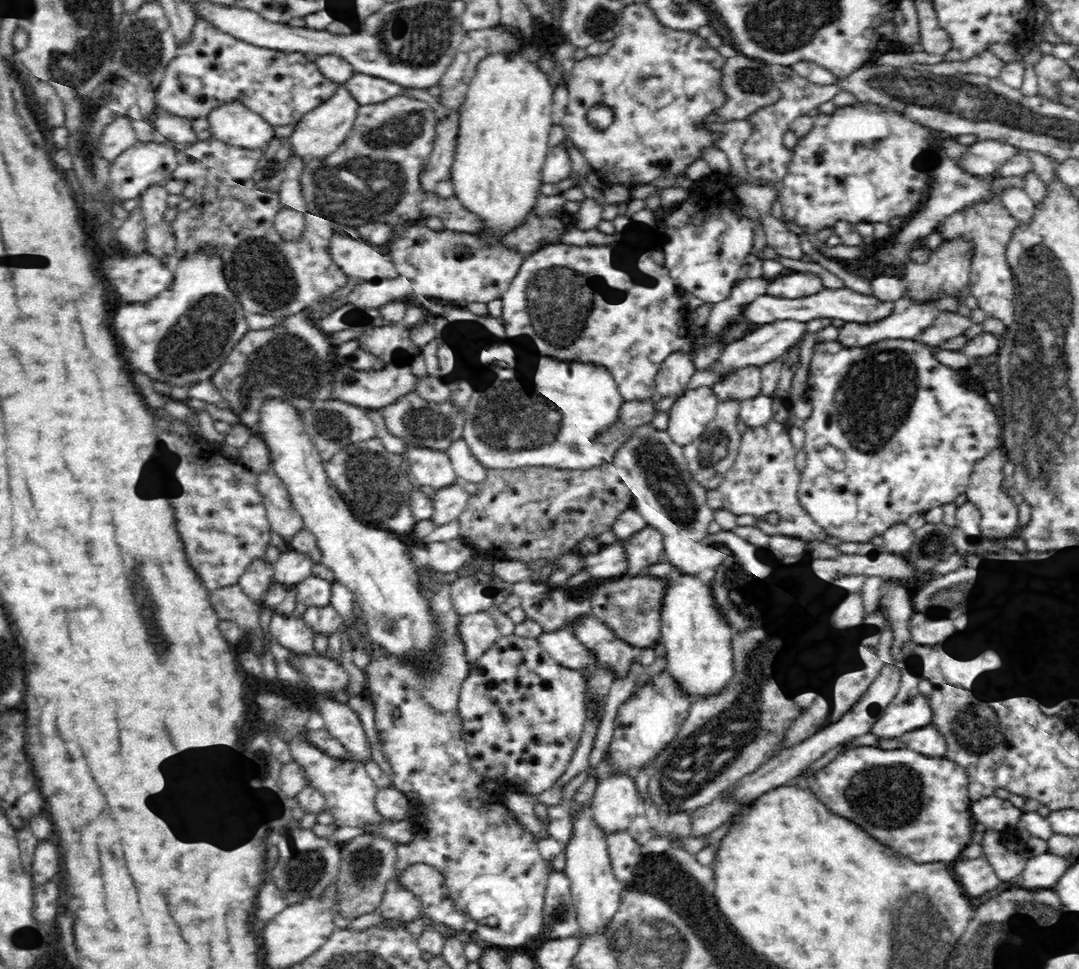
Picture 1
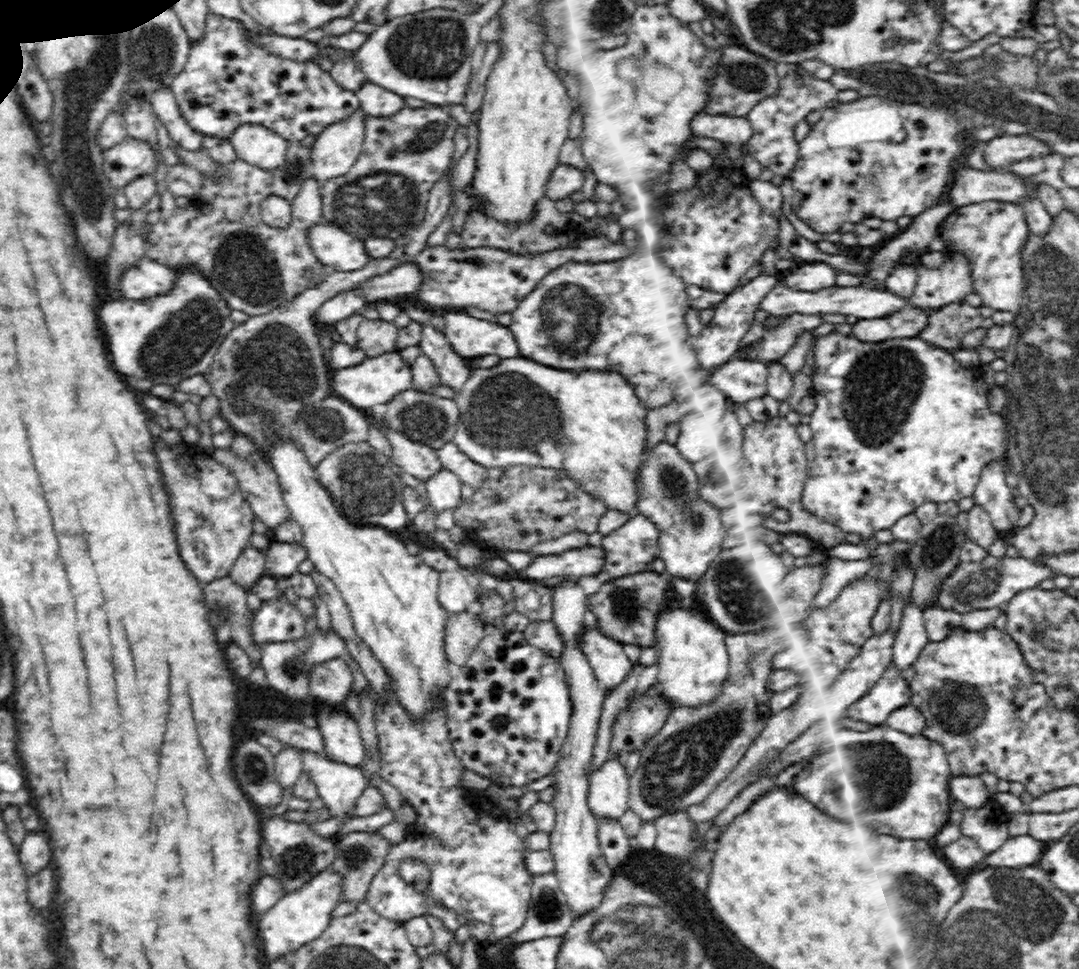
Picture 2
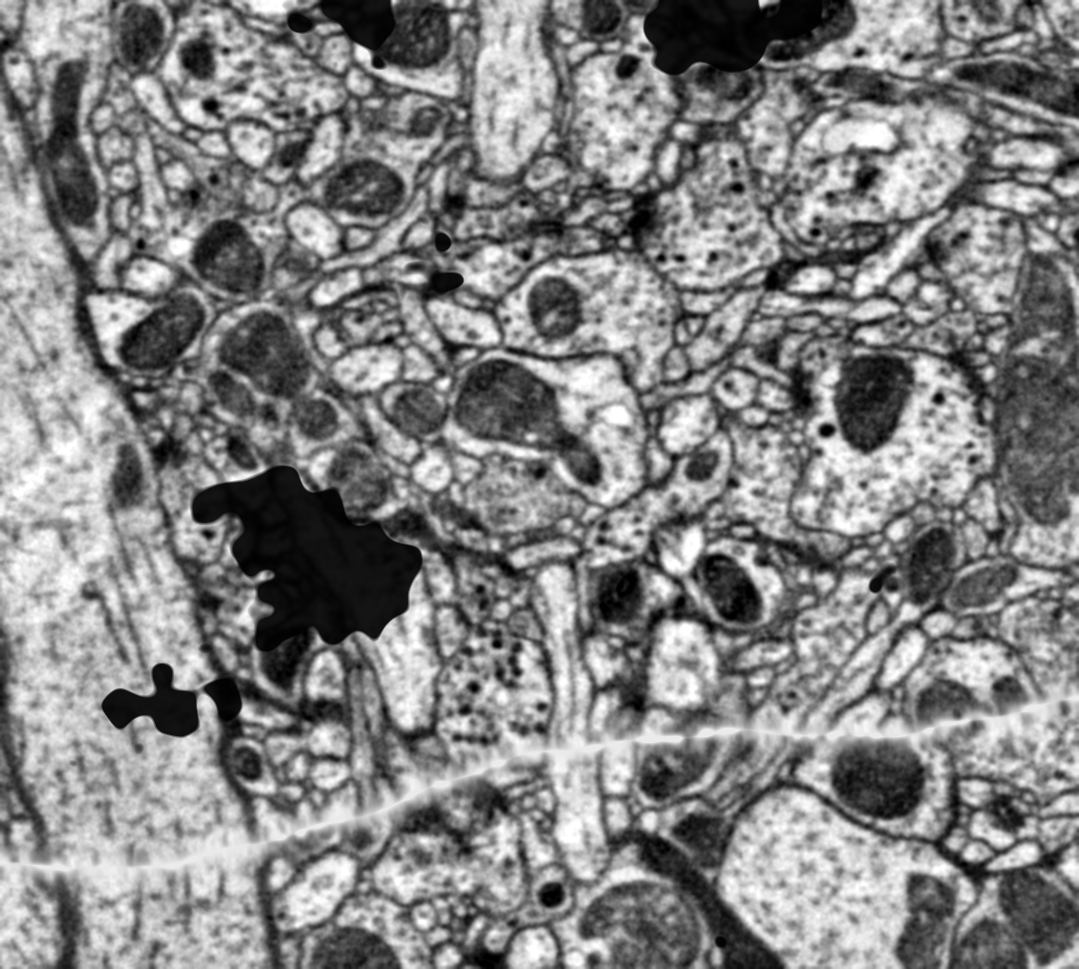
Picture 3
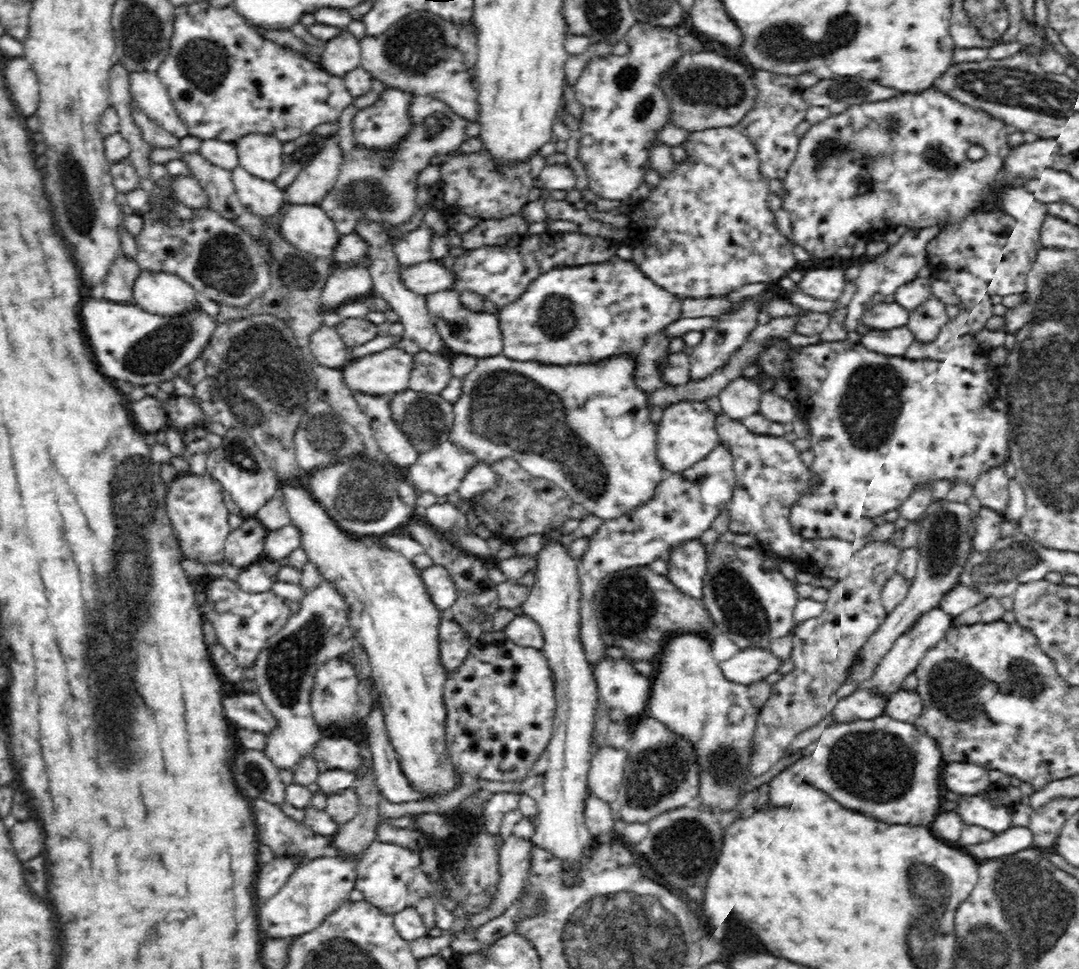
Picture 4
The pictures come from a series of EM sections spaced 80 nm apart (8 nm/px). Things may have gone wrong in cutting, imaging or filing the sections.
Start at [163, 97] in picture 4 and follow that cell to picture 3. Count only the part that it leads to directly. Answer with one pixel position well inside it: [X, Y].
[147, 87]

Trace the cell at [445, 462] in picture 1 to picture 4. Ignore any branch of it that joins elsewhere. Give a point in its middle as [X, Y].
[387, 435]

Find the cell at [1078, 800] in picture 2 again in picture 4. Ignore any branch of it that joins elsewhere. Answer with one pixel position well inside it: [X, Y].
[1077, 786]

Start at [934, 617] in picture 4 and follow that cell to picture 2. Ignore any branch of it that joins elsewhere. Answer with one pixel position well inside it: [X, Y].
[908, 646]

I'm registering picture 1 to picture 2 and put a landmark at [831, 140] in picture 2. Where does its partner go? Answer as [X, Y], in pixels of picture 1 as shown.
[821, 139]

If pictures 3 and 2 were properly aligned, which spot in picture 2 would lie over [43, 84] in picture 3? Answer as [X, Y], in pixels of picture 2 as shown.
[55, 90]

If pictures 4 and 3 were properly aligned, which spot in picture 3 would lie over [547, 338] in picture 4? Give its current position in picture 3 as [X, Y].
[543, 327]

